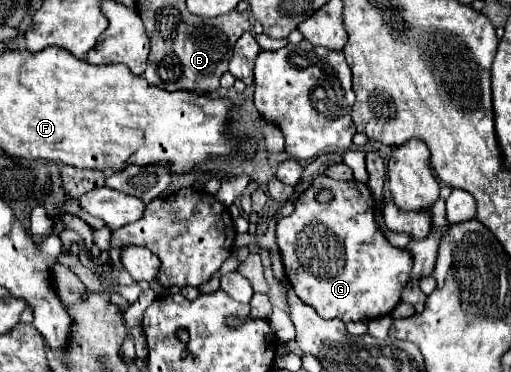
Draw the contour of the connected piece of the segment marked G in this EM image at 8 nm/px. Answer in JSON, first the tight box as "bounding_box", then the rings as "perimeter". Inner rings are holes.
{"bounding_box":[276,176,412,322],"perimeter":[[[316,176],[306,192],[300,194],[296,208],[290,216],[280,218],[276,226],[276,242],[284,260],[286,278],[294,286],[302,302],[310,304],[322,318],[340,318],[342,322],[368,322],[390,314],[398,302],[400,292],[410,276],[412,258],[408,250],[398,250],[386,242],[382,230],[374,220],[374,200],[366,184],[350,180],[338,182],[332,178]],[[328,190],[334,194],[330,202],[318,202],[318,194]]]}

